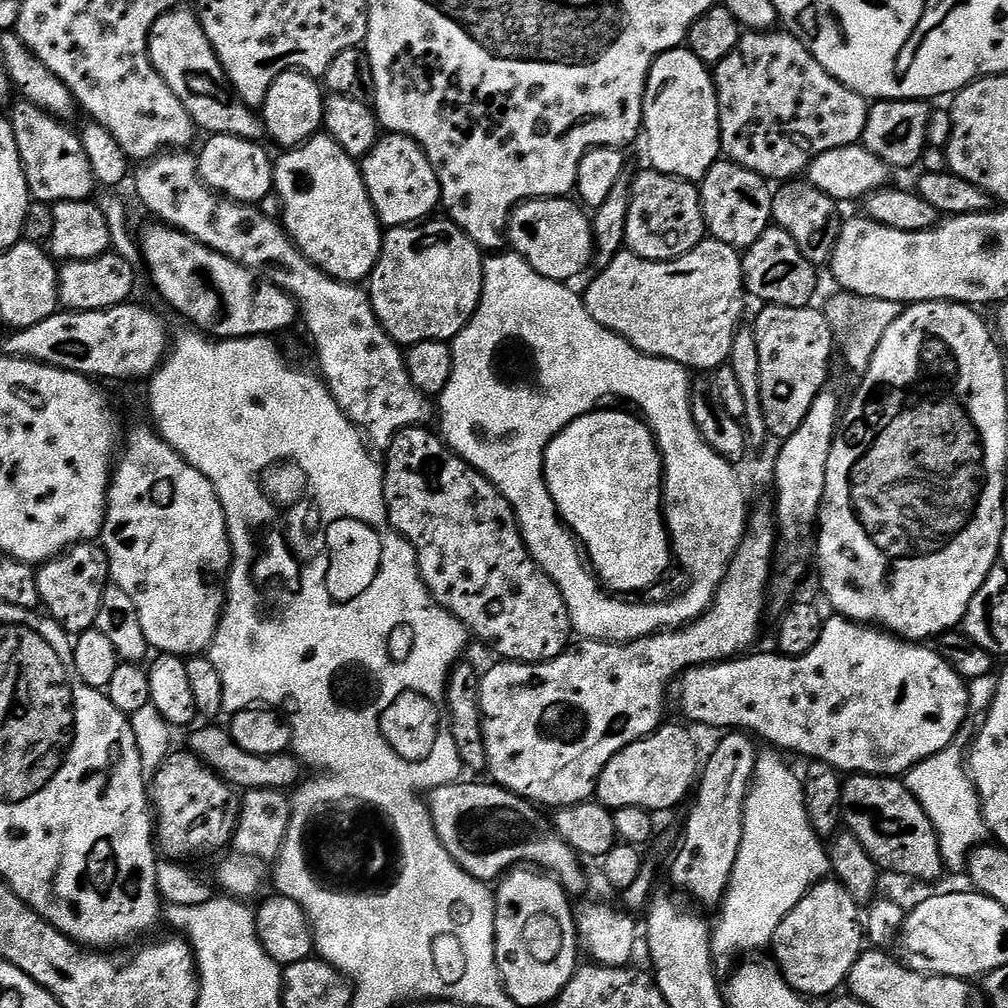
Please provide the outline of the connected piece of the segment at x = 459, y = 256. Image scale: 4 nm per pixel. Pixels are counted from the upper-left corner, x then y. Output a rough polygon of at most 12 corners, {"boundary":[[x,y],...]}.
{"boundary":[[453,220],[387,229],[366,284],[401,346],[452,341],[485,253]]}

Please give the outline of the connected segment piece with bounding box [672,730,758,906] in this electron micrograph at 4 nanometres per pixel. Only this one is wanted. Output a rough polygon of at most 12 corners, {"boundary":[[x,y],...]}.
{"boundary":[[721,736],[690,800],[673,885],[719,905],[758,755]]}

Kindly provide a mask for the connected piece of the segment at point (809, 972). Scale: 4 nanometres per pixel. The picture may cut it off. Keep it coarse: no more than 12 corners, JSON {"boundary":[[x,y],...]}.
{"boundary":[[826,878],[772,935],[792,989],[826,998],[864,951],[860,906]]}

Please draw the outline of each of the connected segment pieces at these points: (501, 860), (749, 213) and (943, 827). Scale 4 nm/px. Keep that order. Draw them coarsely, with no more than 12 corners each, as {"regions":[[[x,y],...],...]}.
{"regions":[[[492,782],[433,788],[434,830],[459,868],[517,866],[583,890],[581,857],[537,805]],[[721,158],[698,184],[711,239],[747,250],[773,223],[764,177]],[[967,735],[915,764],[909,790],[945,869],[963,869],[988,823],[966,767]]]}

